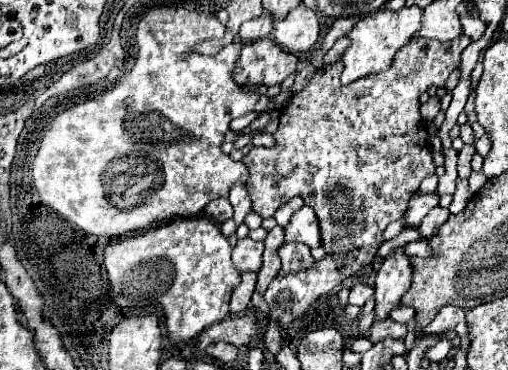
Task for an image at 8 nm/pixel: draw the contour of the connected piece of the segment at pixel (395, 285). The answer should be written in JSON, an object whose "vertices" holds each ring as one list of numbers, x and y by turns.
{"vertices":[[396,249,394,253,386,255,378,275,376,275,376,307,374,307,374,321,388,319,390,311,402,305,402,295,410,287,410,263,408,255,404,255,402,249]]}

